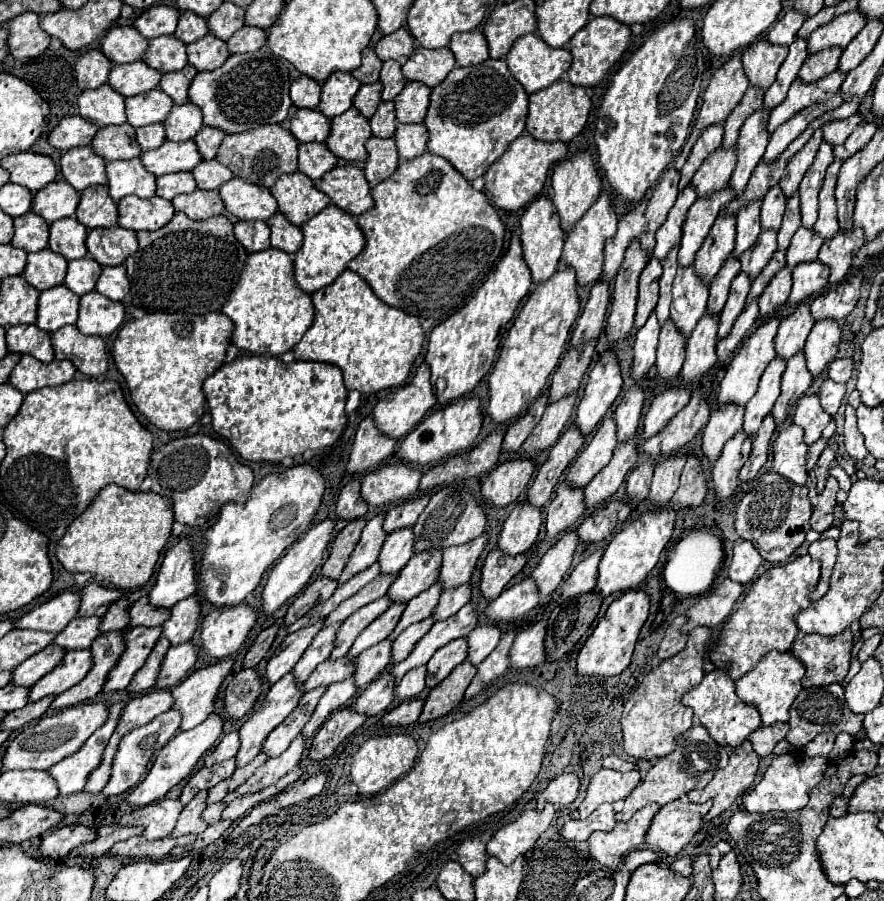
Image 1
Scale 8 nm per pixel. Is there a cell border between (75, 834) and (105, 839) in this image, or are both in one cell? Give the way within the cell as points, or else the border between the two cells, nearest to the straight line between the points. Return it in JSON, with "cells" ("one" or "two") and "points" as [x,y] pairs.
{"cells":"two","points":[[70,855],[72,852],[74,852],[74,850],[77,850],[81,845],[91,842],[93,841],[93,839],[95,839],[96,833],[94,828]]}

